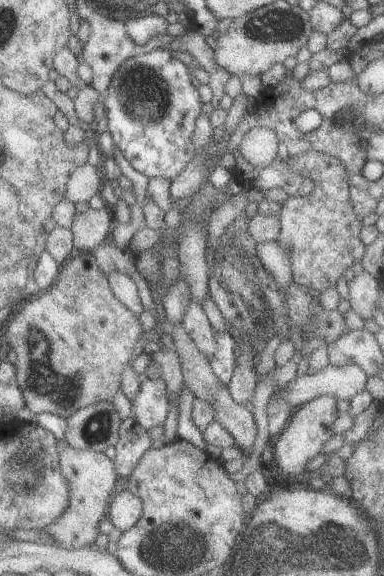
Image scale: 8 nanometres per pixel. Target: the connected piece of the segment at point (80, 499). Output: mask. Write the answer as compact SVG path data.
M63 439L58 440L58 464L62 476L67 482L68 500L66 508L42 530L52 538L52 545L61 549L79 549L93 546L98 536L97 524L105 516L112 497L117 474L113 469L113 460L104 453L84 449L70 448Z

